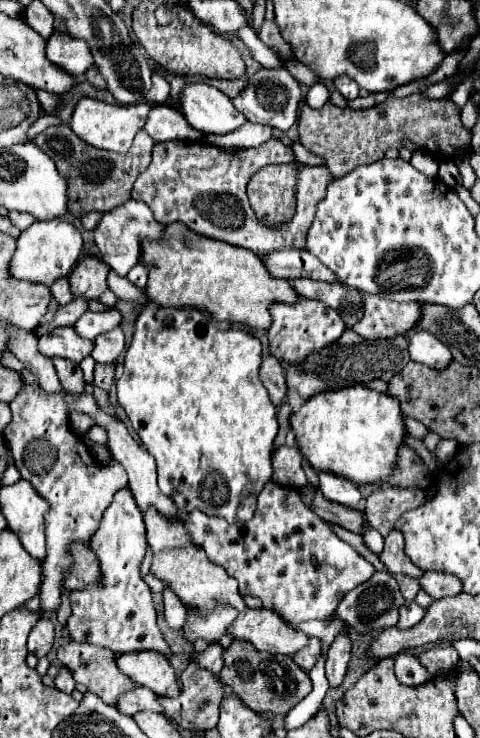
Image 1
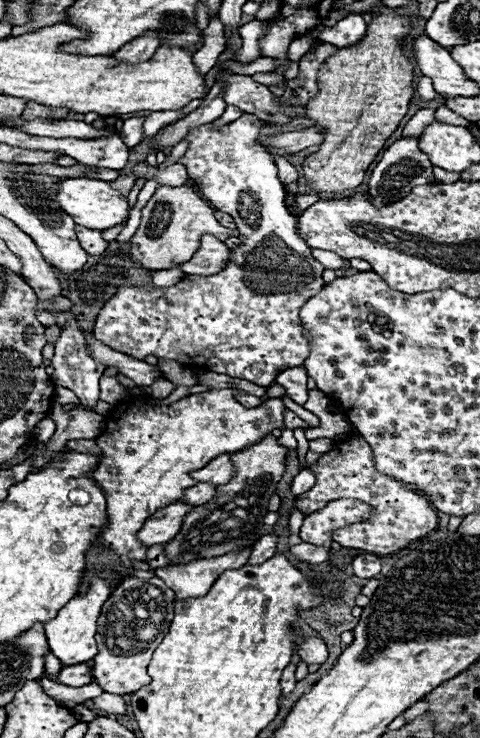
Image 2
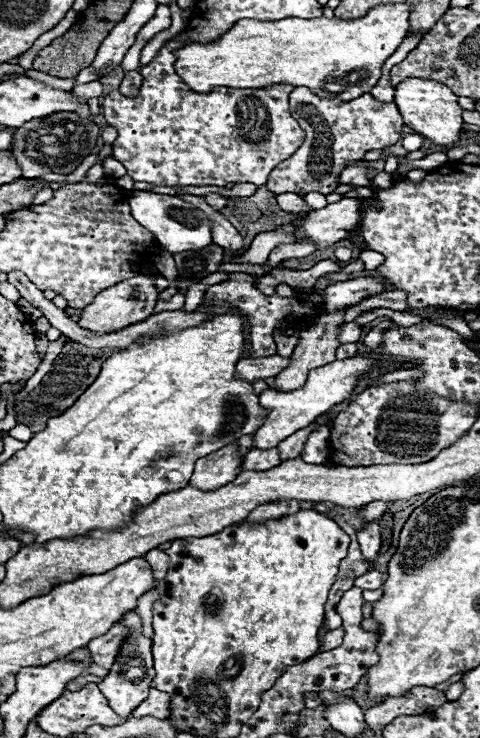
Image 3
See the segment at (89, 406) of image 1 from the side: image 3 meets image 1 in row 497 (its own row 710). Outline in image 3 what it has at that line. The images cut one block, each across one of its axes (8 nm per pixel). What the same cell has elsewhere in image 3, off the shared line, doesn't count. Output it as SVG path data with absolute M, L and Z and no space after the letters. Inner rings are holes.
M150 688L150 696L132 712L134 718L144 718L144 716L152 716L152 718L168 718L168 694L156 690L156 688Z

